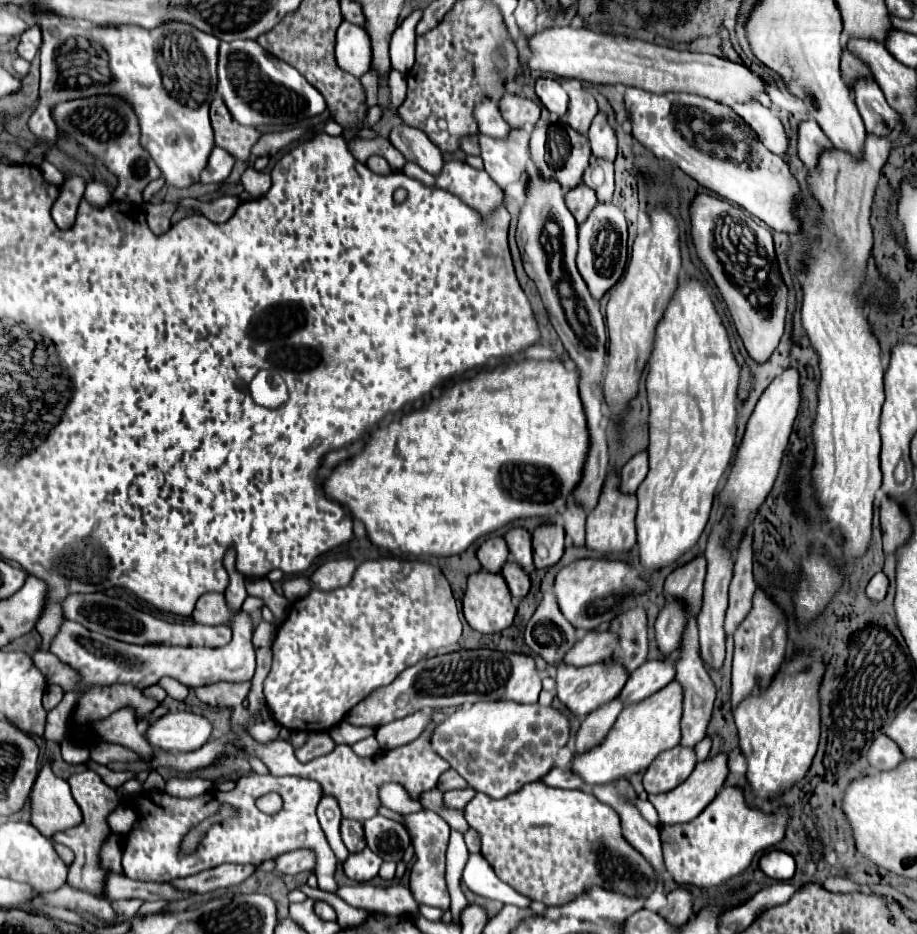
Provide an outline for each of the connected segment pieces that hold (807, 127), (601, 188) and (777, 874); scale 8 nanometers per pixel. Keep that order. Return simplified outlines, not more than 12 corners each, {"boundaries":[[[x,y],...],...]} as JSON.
{"boundaries":[[[807,119],[797,127],[797,155],[815,167],[819,153],[831,147],[817,125]],[[591,157],[583,183],[609,201],[613,161]],[[769,851],[759,859],[761,871],[789,881],[795,861],[785,851]]]}

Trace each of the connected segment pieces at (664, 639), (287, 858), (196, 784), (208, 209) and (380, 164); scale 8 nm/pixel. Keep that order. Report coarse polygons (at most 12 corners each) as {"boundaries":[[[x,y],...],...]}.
{"boundaries":[[[669,601],[655,621],[657,647],[669,657],[679,647],[687,613]],[[309,849],[277,855],[277,873],[313,871],[315,853]],[[171,777],[165,791],[191,797],[209,791],[213,783],[203,777]],[[221,197],[203,205],[203,215],[225,223],[237,209],[237,197]],[[371,157],[367,165],[379,175],[391,173],[383,157]]]}

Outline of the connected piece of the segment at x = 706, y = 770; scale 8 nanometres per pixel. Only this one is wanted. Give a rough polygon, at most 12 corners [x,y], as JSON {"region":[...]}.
{"region":[[727,755],[697,763],[673,791],[649,795],[659,827],[687,823],[713,801]]}

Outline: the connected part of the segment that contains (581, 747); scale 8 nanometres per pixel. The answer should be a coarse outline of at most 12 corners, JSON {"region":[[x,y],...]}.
{"region":[[619,699],[589,713],[575,735],[579,753],[599,745],[623,705]]}

